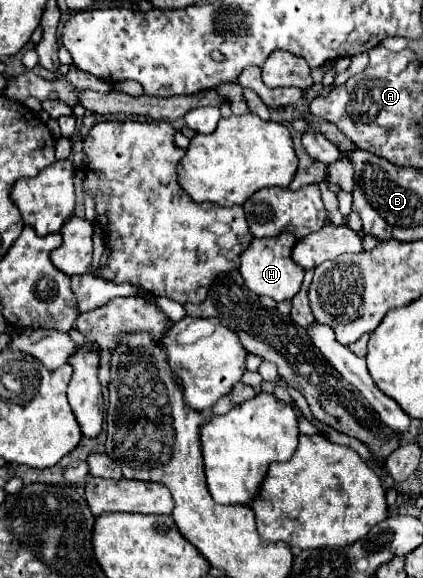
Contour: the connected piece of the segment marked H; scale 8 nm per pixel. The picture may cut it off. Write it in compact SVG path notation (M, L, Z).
M281 233L277 237L265 237L265 239L253 239L251 245L245 249L245 253L241 255L241 275L245 279L245 285L257 293L257 295L267 295L275 301L285 301L285 299L293 299L303 283L303 275L305 269L301 269L301 265L297 265L291 259L291 249L295 245L297 239L293 239L291 233Z

